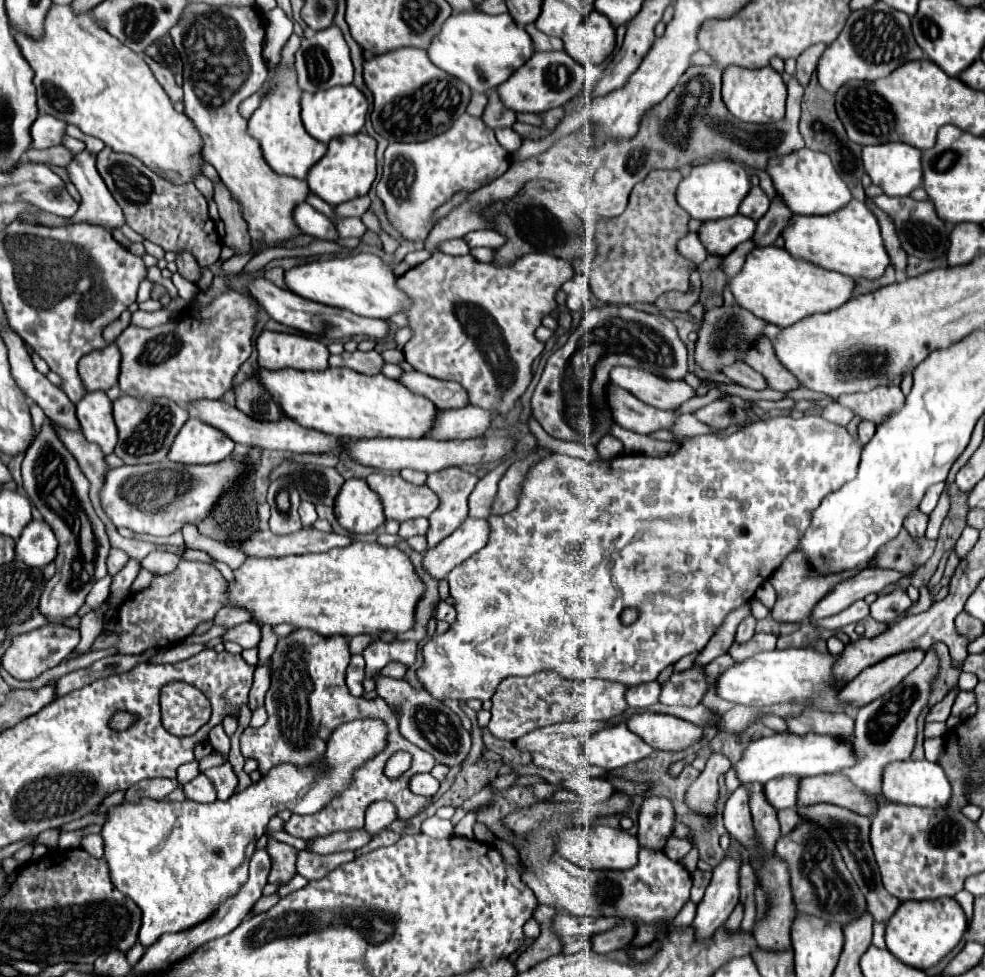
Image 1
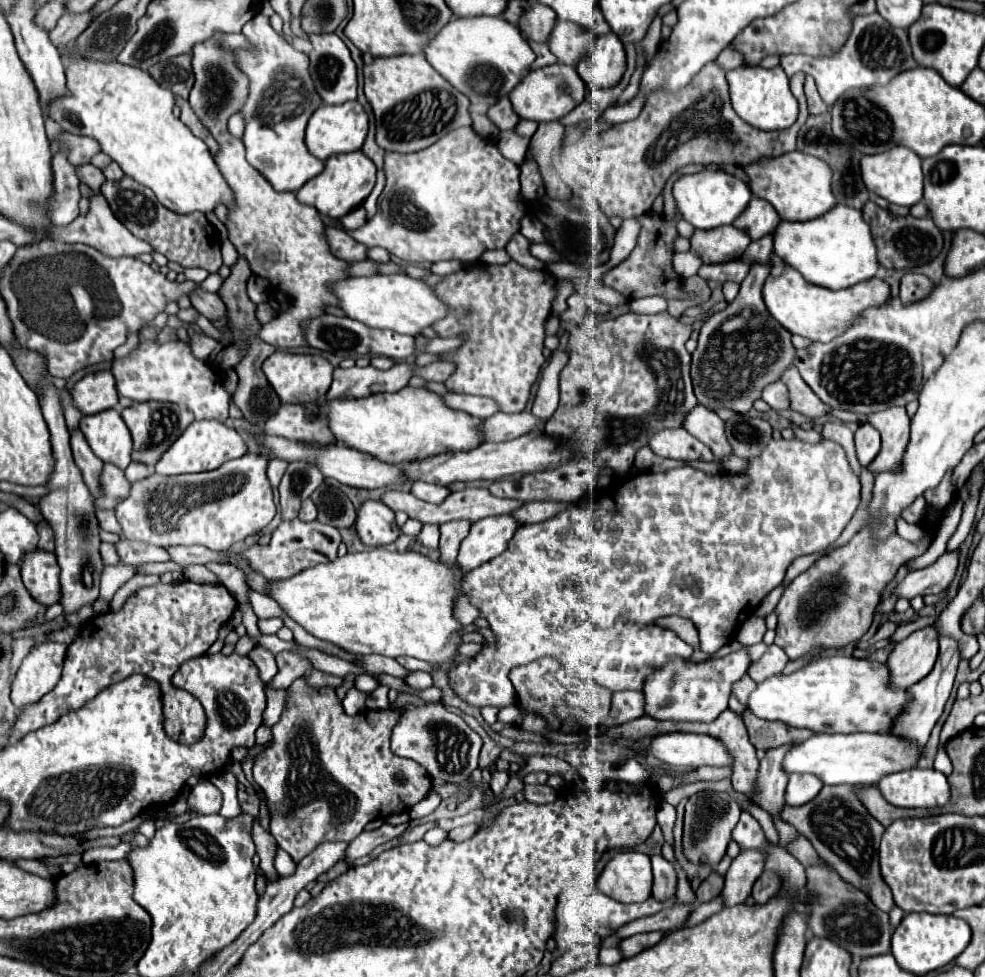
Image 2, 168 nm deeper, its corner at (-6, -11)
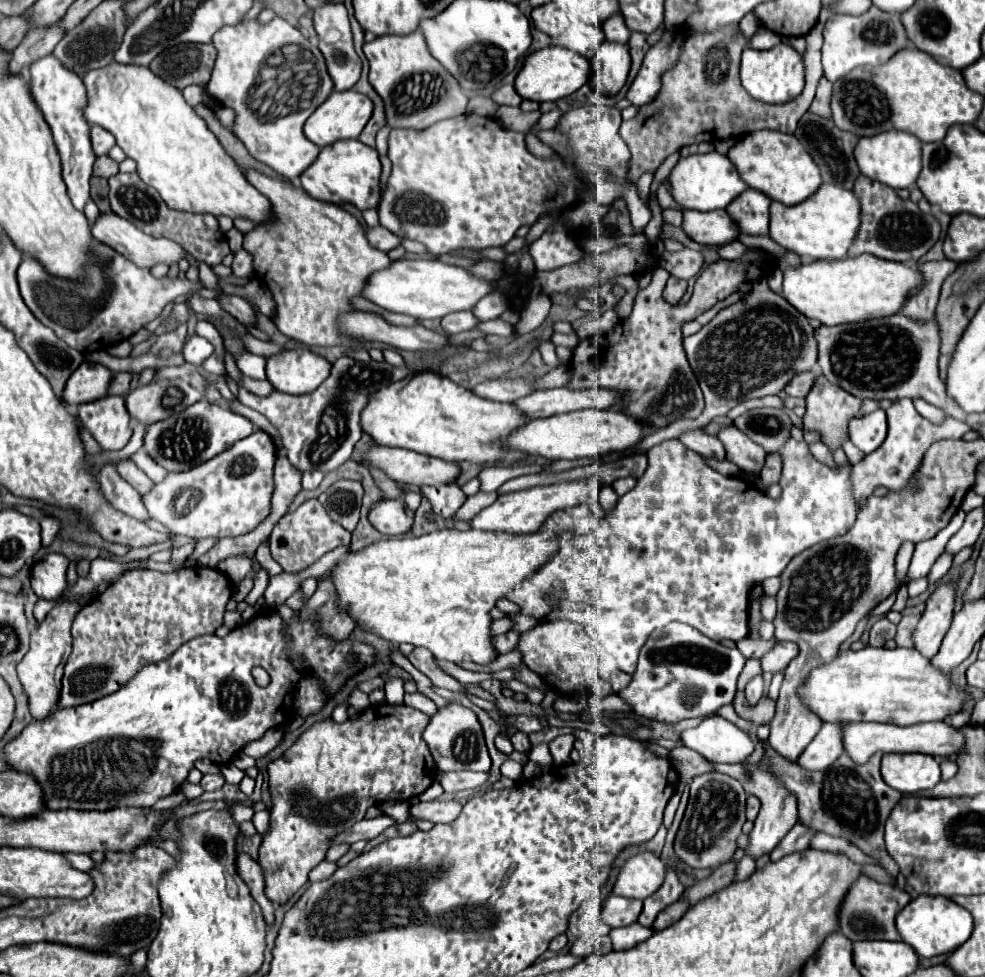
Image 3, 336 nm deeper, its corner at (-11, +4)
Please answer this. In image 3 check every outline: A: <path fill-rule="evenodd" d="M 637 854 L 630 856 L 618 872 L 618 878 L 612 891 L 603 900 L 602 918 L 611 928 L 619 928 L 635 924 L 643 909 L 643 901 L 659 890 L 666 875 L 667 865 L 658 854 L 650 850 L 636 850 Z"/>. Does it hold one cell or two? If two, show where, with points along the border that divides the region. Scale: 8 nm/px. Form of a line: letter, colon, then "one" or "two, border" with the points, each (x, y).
A: two, border (611, 892), (624, 897), (634, 897), (643, 900)

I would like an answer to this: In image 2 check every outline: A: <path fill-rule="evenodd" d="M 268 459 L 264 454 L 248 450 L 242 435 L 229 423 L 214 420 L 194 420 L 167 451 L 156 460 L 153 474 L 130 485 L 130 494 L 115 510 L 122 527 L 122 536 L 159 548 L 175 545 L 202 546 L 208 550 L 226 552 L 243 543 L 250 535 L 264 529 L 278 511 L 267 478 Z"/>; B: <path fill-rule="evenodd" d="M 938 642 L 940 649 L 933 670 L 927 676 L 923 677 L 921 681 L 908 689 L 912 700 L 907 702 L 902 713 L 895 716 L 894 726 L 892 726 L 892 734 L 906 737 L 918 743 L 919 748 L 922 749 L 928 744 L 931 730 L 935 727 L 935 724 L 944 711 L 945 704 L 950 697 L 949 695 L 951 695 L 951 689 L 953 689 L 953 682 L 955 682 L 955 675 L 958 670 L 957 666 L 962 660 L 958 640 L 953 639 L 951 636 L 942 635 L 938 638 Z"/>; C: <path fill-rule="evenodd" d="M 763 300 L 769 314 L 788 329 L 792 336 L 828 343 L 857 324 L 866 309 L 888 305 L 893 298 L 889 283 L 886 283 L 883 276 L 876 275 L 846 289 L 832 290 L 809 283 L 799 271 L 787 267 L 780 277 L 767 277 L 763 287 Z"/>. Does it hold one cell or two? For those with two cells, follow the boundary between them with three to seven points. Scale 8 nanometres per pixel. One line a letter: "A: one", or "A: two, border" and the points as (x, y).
A: two, border (248, 451), (223, 462), (212, 470), (173, 475), (153, 473)
B: one
C: one

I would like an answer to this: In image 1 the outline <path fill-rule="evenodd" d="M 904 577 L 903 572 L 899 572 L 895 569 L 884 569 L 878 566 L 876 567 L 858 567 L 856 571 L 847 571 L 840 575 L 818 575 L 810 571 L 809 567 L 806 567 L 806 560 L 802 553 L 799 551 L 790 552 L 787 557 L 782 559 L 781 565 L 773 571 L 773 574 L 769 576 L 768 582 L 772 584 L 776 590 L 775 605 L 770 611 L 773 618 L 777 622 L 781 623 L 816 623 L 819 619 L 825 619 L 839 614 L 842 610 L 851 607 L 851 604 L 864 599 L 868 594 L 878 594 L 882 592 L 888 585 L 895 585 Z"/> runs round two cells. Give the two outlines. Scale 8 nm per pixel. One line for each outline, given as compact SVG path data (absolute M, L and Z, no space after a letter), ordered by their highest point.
M799 551L790 552L768 578L768 582L776 590L776 601L770 614L777 622L781 623L807 623L810 621L810 612L818 600L822 600L822 597L826 596L826 593L829 593L838 581L846 580L846 577L853 577L861 569L862 567L858 567L856 571L847 571L840 575L818 575L806 567L806 560L802 553Z
M863 566L858 574L838 581L822 600L818 600L810 612L810 622L814 624L819 619L837 615L868 594L878 594L888 585L897 584L903 577L904 573L895 569Z

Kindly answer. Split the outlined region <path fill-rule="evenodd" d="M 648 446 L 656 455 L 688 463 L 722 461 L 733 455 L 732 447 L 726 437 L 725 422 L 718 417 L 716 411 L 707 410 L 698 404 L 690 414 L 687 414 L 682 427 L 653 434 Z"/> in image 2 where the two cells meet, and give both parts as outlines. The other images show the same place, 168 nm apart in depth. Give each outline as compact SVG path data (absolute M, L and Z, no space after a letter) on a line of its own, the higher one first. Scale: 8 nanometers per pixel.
M696 405L687 414L683 428L701 443L711 448L716 460L722 461L733 455L733 450L726 437L725 422L718 417L716 411Z
M683 426L653 434L648 446L656 455L672 460L683 460L688 463L716 460L711 448L693 437Z

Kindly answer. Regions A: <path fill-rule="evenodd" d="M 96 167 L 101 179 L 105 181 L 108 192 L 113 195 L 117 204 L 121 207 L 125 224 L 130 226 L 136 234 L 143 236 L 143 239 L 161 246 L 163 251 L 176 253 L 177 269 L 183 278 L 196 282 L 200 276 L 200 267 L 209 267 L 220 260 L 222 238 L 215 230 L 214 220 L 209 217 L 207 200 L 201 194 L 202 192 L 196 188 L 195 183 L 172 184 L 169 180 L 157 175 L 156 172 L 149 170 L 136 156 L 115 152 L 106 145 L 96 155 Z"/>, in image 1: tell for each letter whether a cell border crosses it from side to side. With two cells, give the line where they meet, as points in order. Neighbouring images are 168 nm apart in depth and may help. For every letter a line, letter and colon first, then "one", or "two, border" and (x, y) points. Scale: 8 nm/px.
A: two, border (176, 253), (181, 250), (187, 250), (200, 266)

